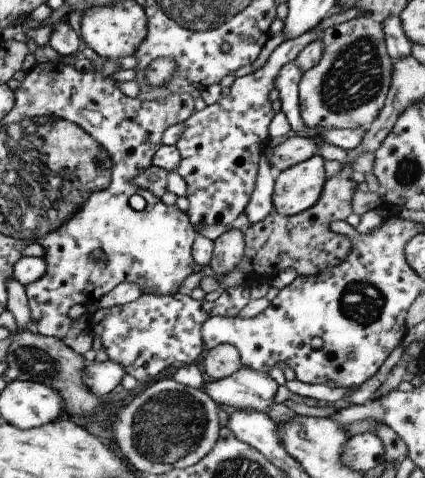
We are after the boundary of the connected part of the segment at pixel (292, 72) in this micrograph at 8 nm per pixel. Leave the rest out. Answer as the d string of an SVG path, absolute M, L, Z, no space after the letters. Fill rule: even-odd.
M294 61L287 62L277 71L277 77L273 81L273 93L280 102L280 110L287 118L294 135L315 135L317 130L307 129L299 117L298 110L298 89L301 72Z

